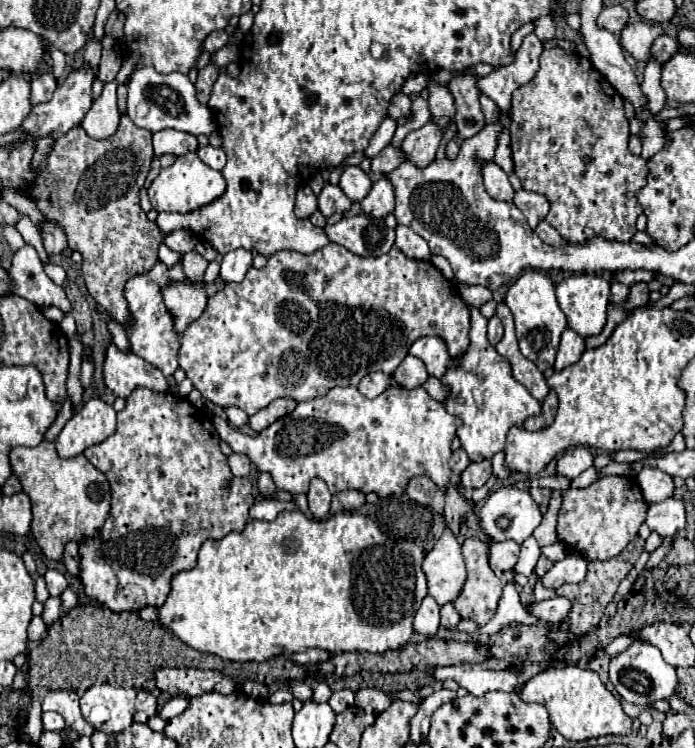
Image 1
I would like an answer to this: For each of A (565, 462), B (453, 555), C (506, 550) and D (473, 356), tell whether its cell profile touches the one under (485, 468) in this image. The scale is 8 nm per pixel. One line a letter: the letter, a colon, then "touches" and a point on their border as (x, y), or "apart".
A: apart
B: apart
C: apart
D: touches (480, 461)

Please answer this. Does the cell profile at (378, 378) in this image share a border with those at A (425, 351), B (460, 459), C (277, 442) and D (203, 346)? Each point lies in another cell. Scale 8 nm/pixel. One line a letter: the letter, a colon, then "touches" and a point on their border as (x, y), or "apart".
A: apart
B: apart
C: touches (374, 396)
D: touches (374, 371)

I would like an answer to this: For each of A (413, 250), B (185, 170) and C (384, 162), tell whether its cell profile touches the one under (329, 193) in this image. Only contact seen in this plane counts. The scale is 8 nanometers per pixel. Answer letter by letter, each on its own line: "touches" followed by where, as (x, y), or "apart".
A: apart
B: apart
C: apart

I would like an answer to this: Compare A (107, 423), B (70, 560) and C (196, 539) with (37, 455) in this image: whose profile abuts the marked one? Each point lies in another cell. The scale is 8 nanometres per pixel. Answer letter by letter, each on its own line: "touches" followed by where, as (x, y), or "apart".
A: touches (62, 456)
B: touches (63, 547)
C: touches (109, 492)

